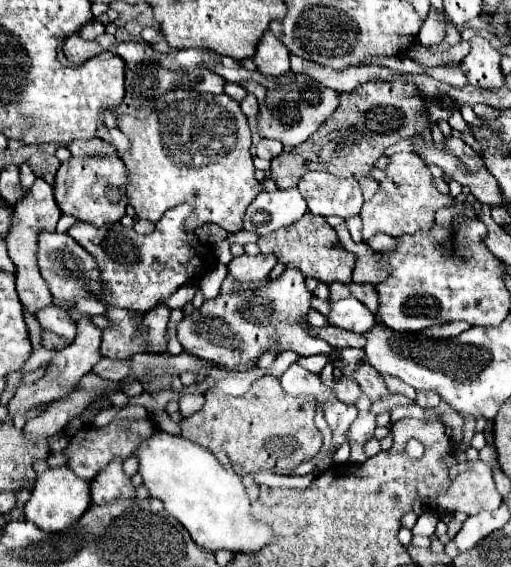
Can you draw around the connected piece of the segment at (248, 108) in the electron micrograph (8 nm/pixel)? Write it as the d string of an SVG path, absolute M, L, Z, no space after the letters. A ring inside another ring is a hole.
M248 94L242 102L240 102L240 106L242 106L242 112L250 118L250 120L256 120L256 110L258 110L258 100L256 100L256 96L254 94Z

